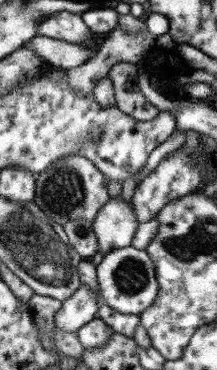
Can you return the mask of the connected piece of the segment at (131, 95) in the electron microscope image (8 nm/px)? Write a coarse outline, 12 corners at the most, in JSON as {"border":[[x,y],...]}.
{"border":[[136,63],[107,72],[115,108],[134,120],[159,111],[142,96]]}

